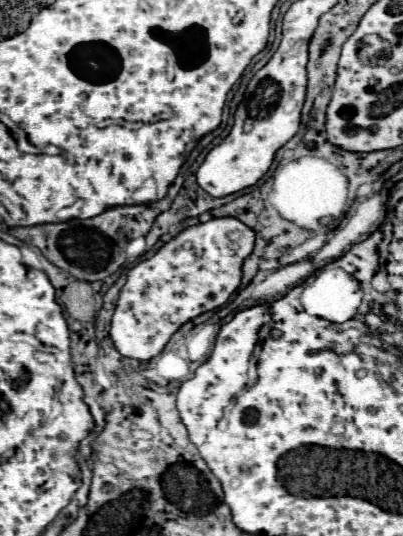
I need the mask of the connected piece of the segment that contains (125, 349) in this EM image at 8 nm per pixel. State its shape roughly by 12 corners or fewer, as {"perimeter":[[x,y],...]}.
{"perimeter":[[183,229],[127,273],[109,335],[149,363],[241,283],[253,231]]}

